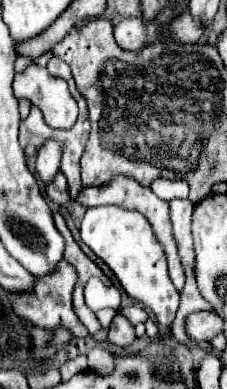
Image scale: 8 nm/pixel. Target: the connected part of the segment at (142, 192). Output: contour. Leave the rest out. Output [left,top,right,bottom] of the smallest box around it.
[78,174,186,290]

